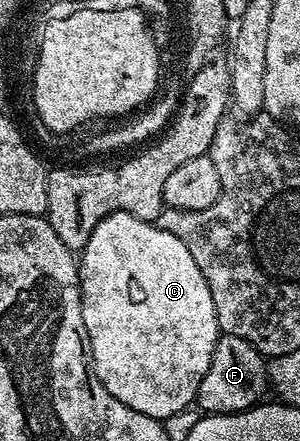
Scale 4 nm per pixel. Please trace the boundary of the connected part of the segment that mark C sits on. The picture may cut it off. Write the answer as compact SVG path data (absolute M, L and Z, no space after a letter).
M121 210L110 214L92 232L88 244L80 252L78 280L82 287L82 315L88 343L88 357L92 363L92 373L120 400L120 404L128 404L136 412L144 412L144 416L163 420L174 413L187 409L197 399L200 380L204 380L204 372L208 372L208 364L212 364L212 352L220 337L216 308L212 300L212 292L208 288L208 280L204 280L204 272L196 268L196 260L192 260L192 252L172 236L172 232L164 232L153 222L145 222L128 212Z

